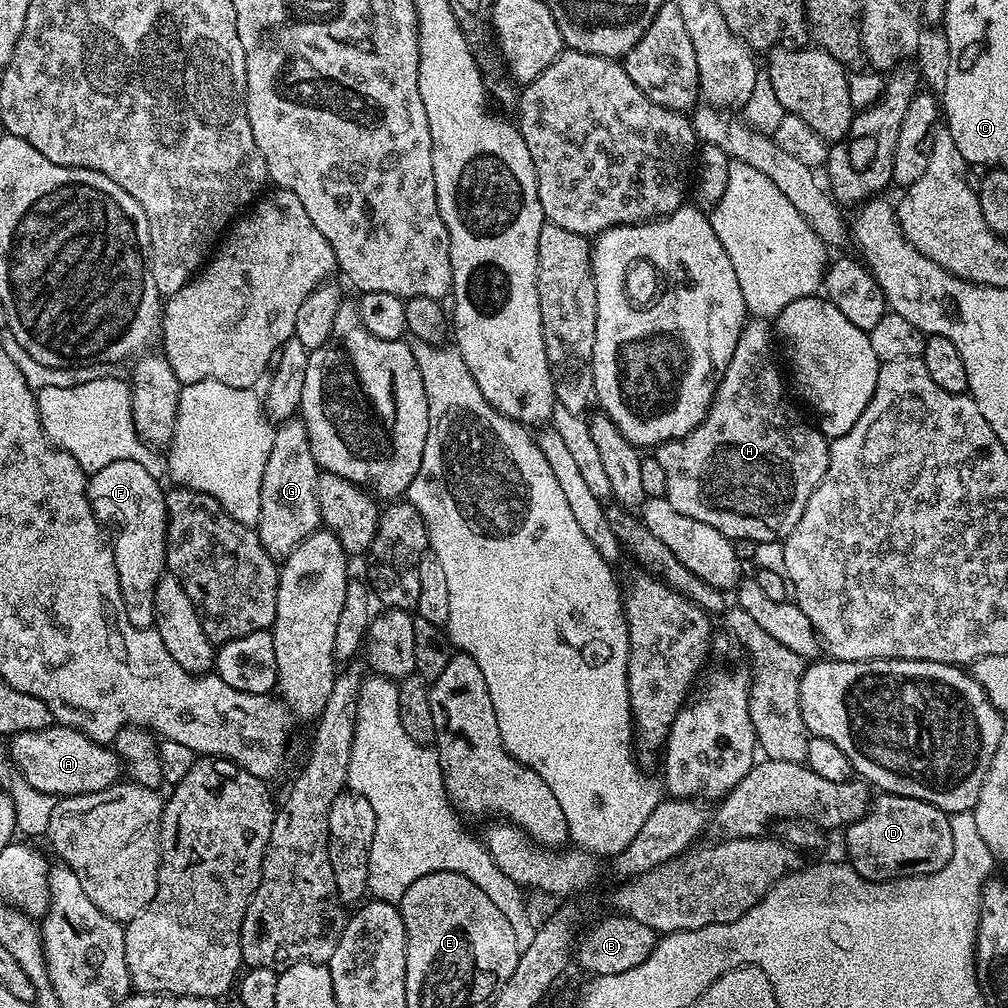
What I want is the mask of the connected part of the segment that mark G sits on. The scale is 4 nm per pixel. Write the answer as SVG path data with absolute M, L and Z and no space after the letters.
M293 418L275 425L270 446L270 458L266 458L266 470L262 470L262 510L259 514L259 524L255 525L266 554L270 554L277 562L284 561L287 556L294 554L296 547L301 544L311 532L321 527L316 483L321 469L314 462L314 454L310 450L310 438L306 434L303 420Z

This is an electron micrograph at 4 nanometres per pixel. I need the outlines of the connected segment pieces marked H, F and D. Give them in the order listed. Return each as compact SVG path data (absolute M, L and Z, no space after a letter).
M767 319L747 321L738 338L738 346L726 366L712 405L704 421L693 432L677 440L667 440L655 449L654 455L666 474L666 499L678 514L698 518L706 526L714 526L722 535L735 542L750 538L758 544L771 540L783 542L798 526L810 494L822 482L828 465L829 441L819 427L807 424L800 412L788 401L784 380L772 361L774 328Z
M133 460L110 462L110 466L102 466L102 470L91 473L87 482L88 501L96 519L109 525L116 524L112 553L126 618L136 628L153 627L156 622L154 590L166 572L168 511L164 501L165 489L160 489L161 481L152 476L144 464Z
M887 794L877 797L867 814L847 825L843 833L848 847L846 860L852 869L867 880L901 880L903 876L929 876L942 870L956 852L949 813L918 798Z

